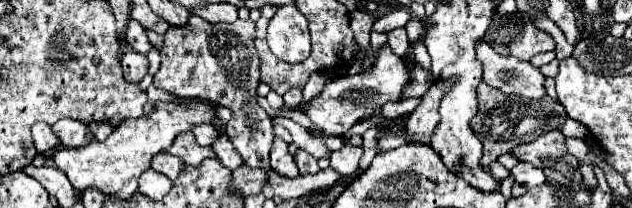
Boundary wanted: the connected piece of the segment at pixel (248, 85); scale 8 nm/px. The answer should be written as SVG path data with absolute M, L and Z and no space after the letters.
M189 16L185 28L169 28L165 34L165 46L161 48L161 68L153 76L153 84L163 88L179 98L193 98L211 104L225 106L233 112L231 120L225 126L225 134L233 142L235 150L241 154L247 168L261 168L263 172L271 170L269 164L269 150L273 144L273 124L269 114L255 102L257 100L257 86L259 86L259 56L255 50L255 22L251 20L237 20L233 24L209 24L199 16Z

